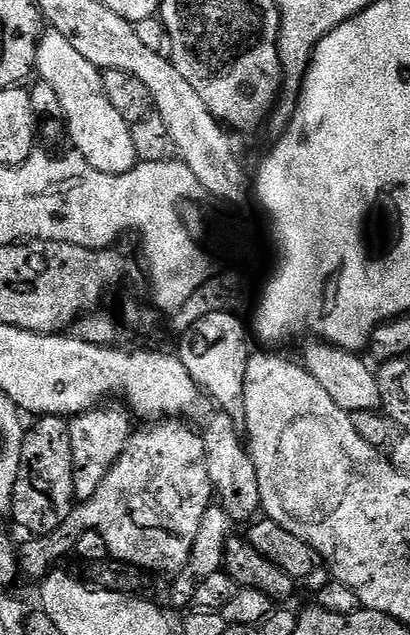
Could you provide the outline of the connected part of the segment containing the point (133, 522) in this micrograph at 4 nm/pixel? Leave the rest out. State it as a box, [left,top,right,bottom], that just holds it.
[17,417,215,581]

